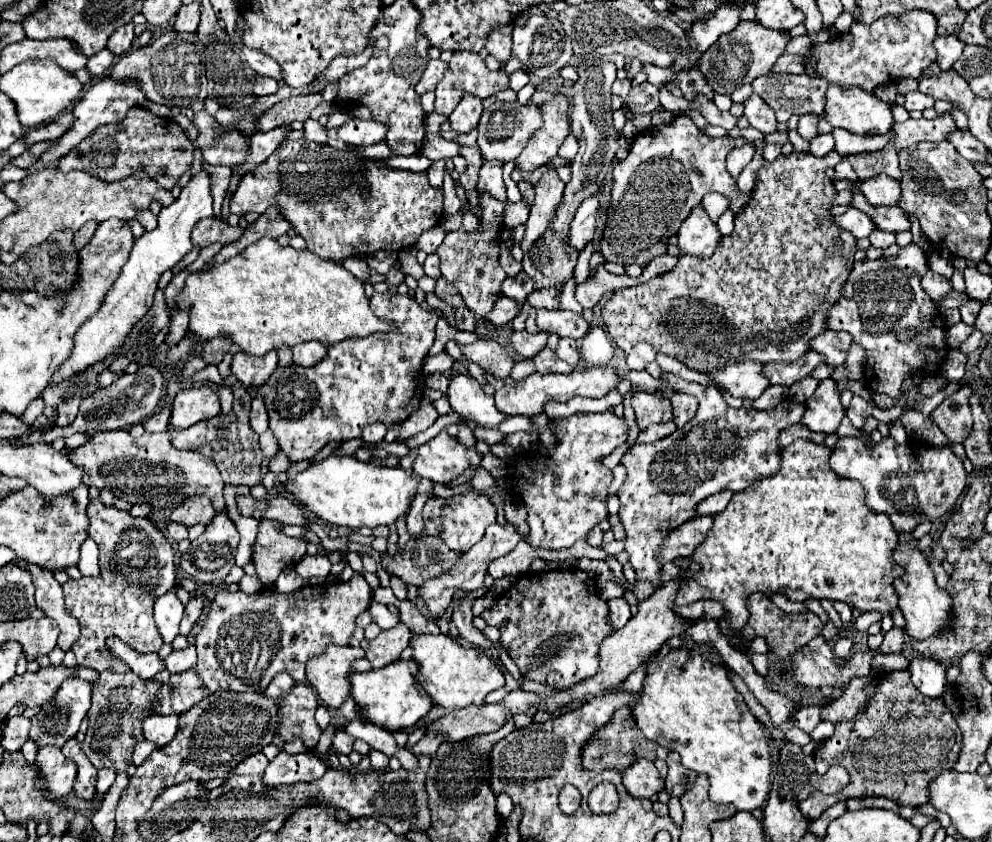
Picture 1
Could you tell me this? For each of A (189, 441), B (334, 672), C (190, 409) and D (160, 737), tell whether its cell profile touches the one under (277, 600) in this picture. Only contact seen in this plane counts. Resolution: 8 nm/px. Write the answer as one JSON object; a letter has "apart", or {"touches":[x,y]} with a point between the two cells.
{"A":"apart","B":{"touches":[320,655]},"C":"apart","D":{"touches":[168,714]}}

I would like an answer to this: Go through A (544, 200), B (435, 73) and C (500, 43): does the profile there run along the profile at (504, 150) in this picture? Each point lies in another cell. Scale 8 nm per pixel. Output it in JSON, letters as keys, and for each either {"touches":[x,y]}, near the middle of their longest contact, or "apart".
{"A":"apart","B":"apart","C":"apart"}

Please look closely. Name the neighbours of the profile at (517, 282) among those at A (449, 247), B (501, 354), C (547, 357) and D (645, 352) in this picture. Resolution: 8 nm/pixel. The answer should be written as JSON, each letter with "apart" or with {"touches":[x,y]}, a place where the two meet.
{"A":{"touches":[501,284]},"B":"apart","C":"apart","D":"apart"}

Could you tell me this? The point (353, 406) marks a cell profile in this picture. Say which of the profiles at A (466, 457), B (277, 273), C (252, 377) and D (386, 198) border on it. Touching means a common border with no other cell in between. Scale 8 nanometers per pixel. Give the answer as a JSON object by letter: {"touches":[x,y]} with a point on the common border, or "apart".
{"A":"apart","B":{"touches":[373,332]},"C":{"touches":[267,380]},"D":"apart"}

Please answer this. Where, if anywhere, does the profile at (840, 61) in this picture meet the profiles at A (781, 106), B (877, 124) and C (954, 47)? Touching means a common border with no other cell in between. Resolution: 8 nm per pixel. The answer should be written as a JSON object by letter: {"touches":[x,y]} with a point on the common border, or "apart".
{"A":{"touches":[824,79]},"B":{"touches":[850,87]},"C":{"touches":[935,48]}}

